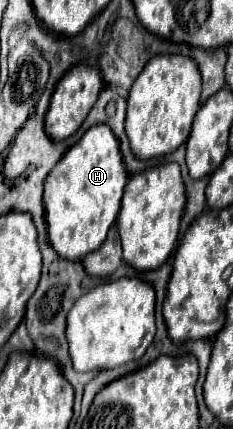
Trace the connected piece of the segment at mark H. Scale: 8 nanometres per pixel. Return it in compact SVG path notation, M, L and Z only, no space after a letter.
M105 125L91 127L63 155L63 159L49 173L43 193L49 243L57 255L69 261L79 261L87 253L101 247L109 227L117 219L127 177L119 143Z

